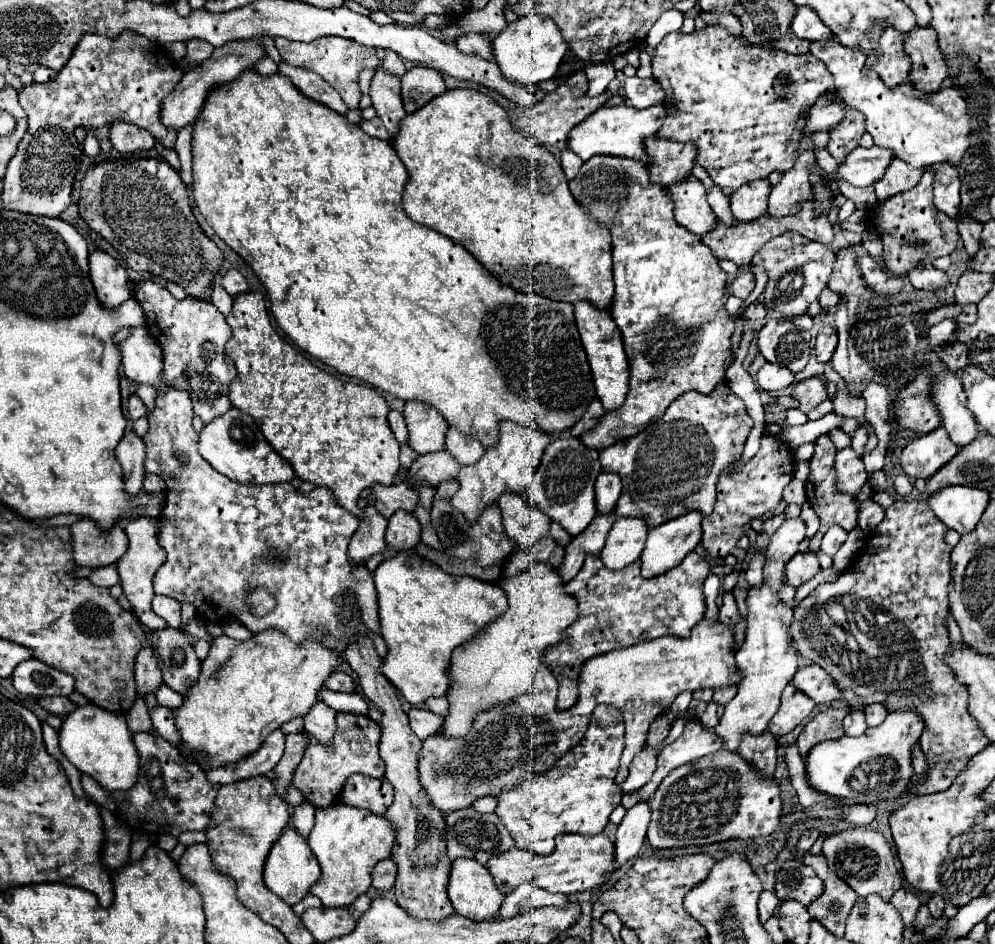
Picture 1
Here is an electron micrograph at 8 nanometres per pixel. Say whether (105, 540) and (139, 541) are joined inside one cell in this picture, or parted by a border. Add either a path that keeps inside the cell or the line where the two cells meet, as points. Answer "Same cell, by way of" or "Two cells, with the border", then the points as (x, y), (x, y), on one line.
Two cells, with the border (115, 564), (120, 560), (120, 557), (122, 557), (122, 555), (126, 553), (129, 545), (129, 539), (126, 535), (126, 532), (124, 531), (124, 527)

